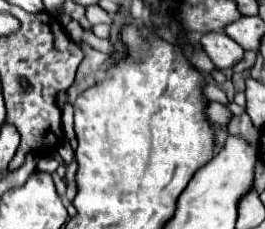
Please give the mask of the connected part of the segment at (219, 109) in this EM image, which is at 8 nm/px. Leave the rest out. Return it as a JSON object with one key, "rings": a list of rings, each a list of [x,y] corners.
{"rings":[[[210,100],[208,116],[210,116],[212,122],[216,122],[216,124],[220,124],[220,126],[228,126],[228,122],[232,120],[234,114],[232,114],[224,104],[220,104],[220,102],[212,102],[212,100]]]}

